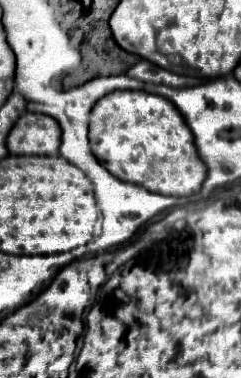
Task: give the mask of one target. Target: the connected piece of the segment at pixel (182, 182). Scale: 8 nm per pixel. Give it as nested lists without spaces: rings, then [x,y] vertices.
[[[119,90],[103,96],[91,110],[89,142],[95,158],[119,180],[167,196],[191,196],[201,190],[207,166],[199,158],[193,134],[179,110],[163,96],[143,90]]]

